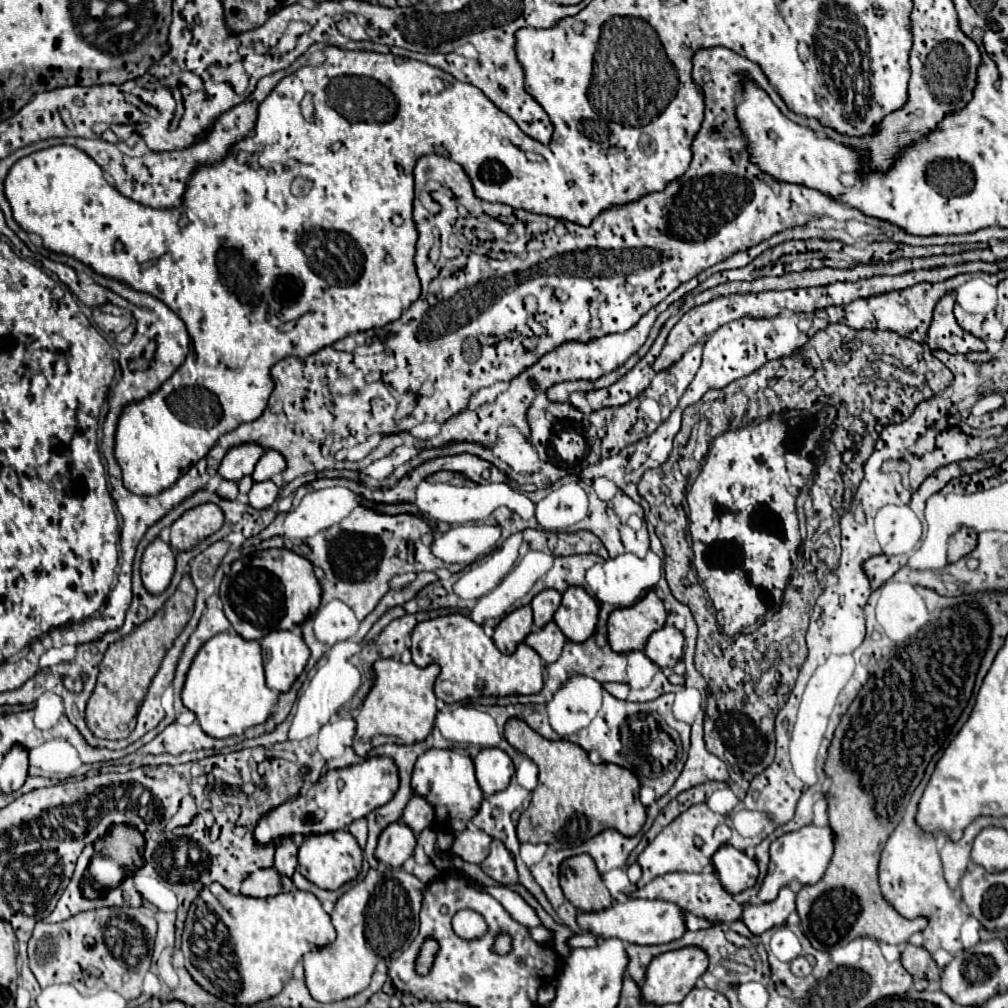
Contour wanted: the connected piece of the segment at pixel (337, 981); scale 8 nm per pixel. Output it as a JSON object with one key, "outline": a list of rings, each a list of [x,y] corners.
{"outline":[[[370,869],[362,883],[346,891],[330,915],[338,933],[336,941],[304,955],[302,963],[310,995],[320,1003],[330,1003],[364,991],[370,985],[376,963],[380,959],[392,959],[394,949],[402,949],[414,939],[412,933],[418,933],[422,889],[426,885],[404,869],[392,869],[386,875]]]}

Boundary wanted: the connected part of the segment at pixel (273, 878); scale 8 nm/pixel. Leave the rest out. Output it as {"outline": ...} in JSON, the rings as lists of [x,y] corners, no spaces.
{"outline":[[[260,869],[258,873],[252,873],[244,883],[240,893],[246,897],[272,897],[278,893],[288,893],[292,889],[292,879],[278,877],[276,869]]]}

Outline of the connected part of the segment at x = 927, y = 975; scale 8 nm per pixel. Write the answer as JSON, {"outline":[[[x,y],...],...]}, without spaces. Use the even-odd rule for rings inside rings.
{"outline":[[[908,943],[902,953],[902,965],[914,979],[928,979],[928,981],[940,979],[940,973],[932,955],[926,953],[926,949],[922,947],[914,947]]]}

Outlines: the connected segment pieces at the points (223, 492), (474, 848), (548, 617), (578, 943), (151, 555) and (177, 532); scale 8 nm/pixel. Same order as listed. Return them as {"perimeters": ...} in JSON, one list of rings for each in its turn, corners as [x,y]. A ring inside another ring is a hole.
{"perimeters":[[[[222,481],[222,483],[218,485],[216,493],[218,493],[218,497],[222,497],[222,499],[234,501],[234,499],[238,497],[238,485],[234,485],[232,481]]],[[[466,829],[464,833],[460,833],[454,839],[450,855],[458,855],[468,863],[480,865],[490,853],[490,843],[492,843],[492,837],[482,833],[480,829],[476,829],[476,831],[468,831]]],[[[544,589],[542,593],[538,593],[532,599],[532,609],[534,609],[534,627],[542,629],[548,621],[552,621],[556,609],[560,607],[560,599],[562,595],[554,589]]],[[[582,933],[582,935],[574,935],[570,939],[572,947],[594,947],[598,945],[598,937],[594,933]]],[[[154,539],[142,555],[142,583],[150,595],[160,595],[174,575],[174,551],[168,543]]],[[[216,505],[194,507],[170,527],[170,545],[176,551],[190,551],[198,541],[214,535],[222,523],[222,511]]]]}

